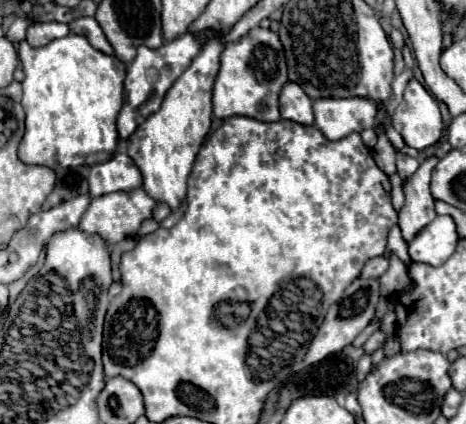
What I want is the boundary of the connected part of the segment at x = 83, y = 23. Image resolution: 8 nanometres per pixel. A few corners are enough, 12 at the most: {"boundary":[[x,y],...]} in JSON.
{"boundary":[[79,17],[69,29],[105,55],[113,55],[99,23],[93,17]]}

